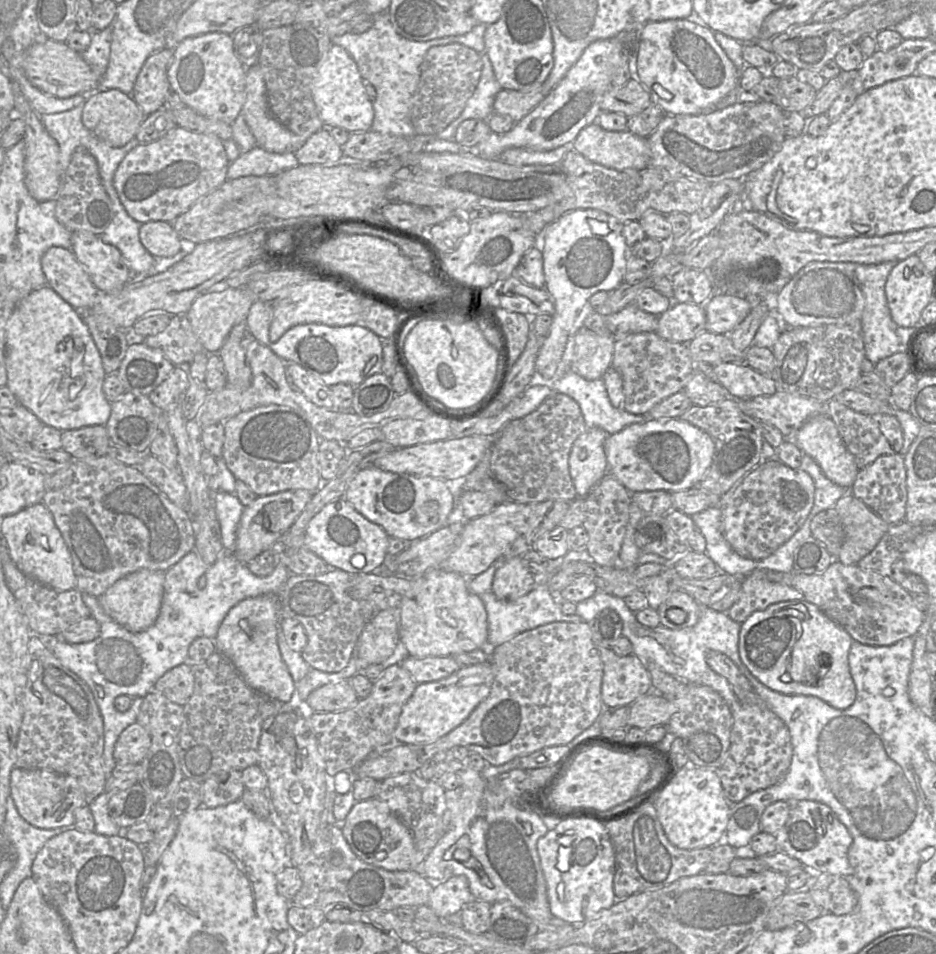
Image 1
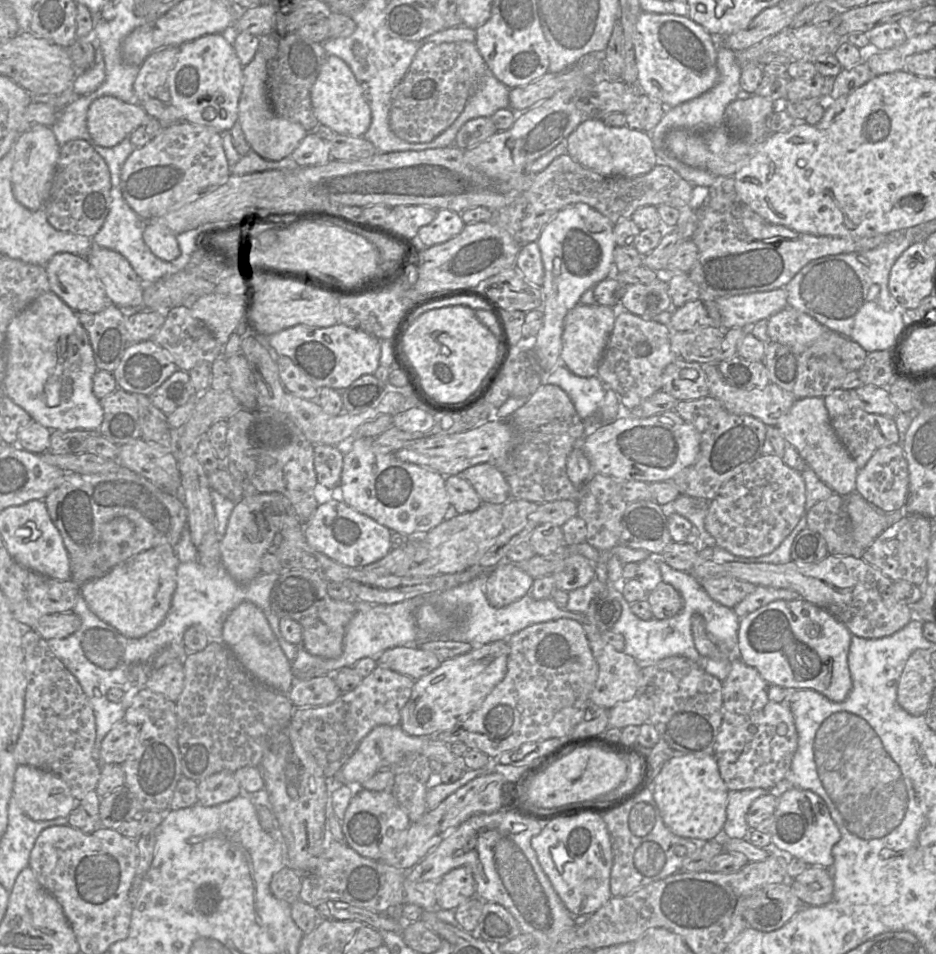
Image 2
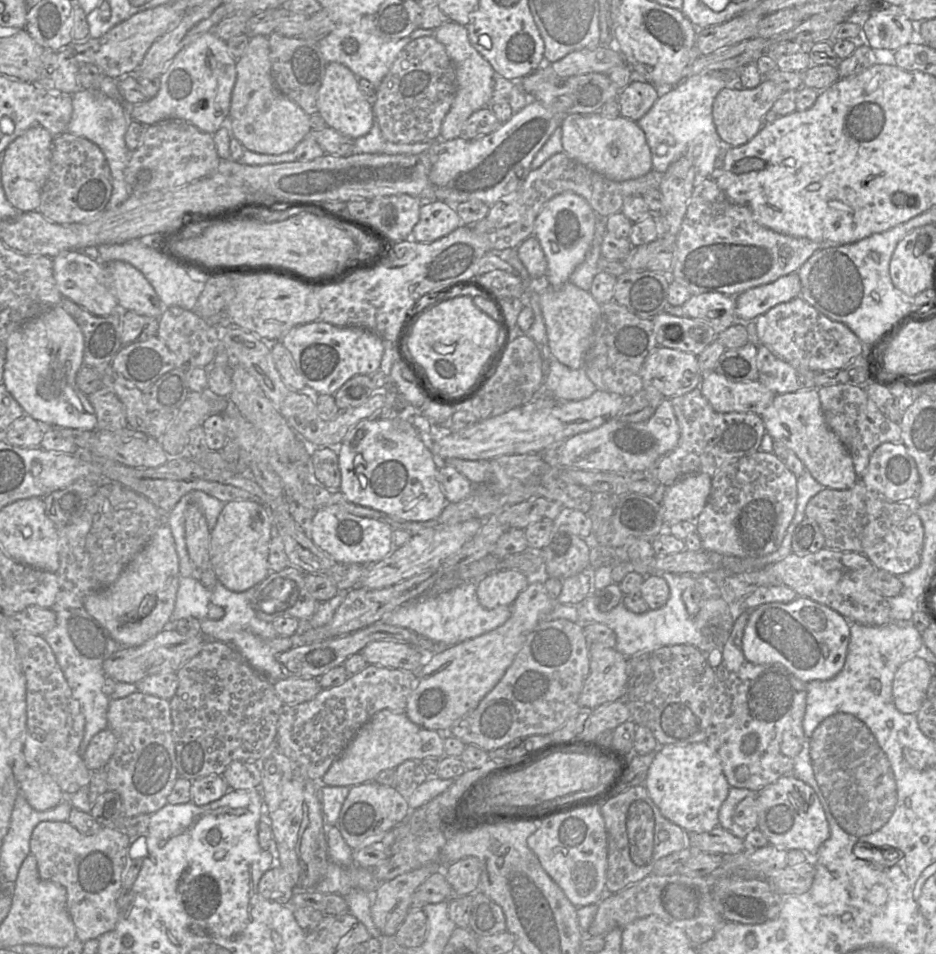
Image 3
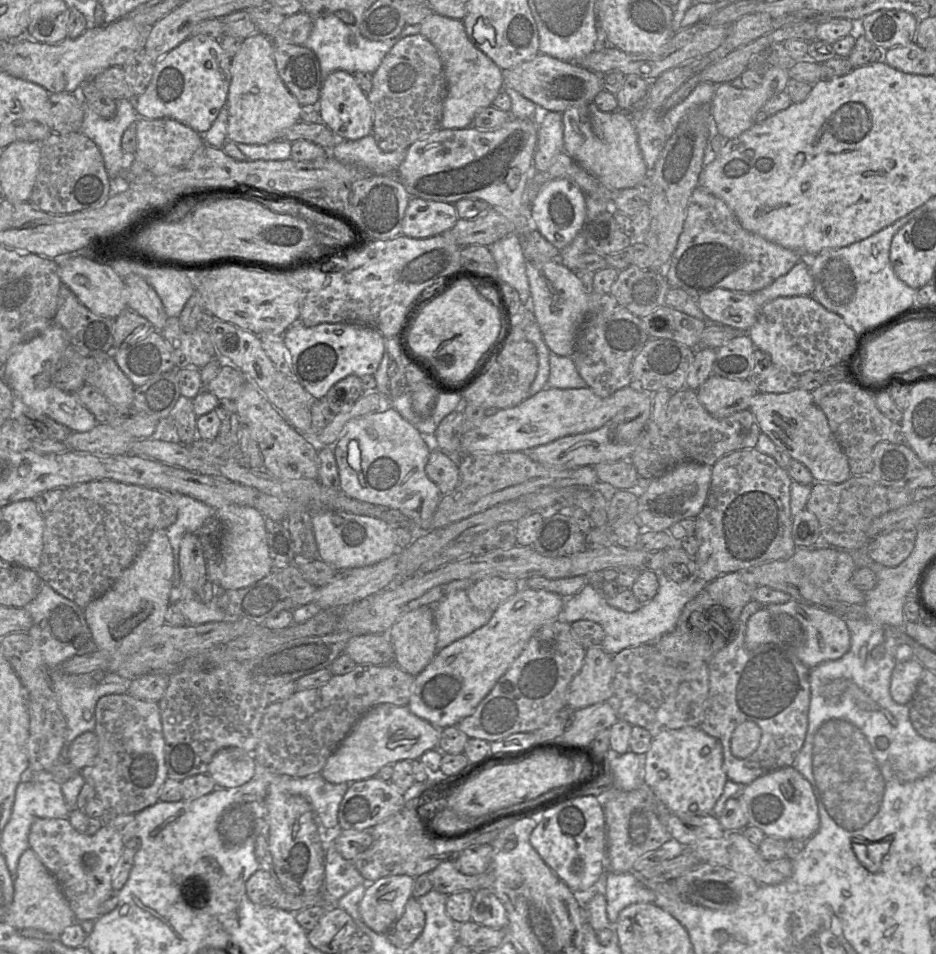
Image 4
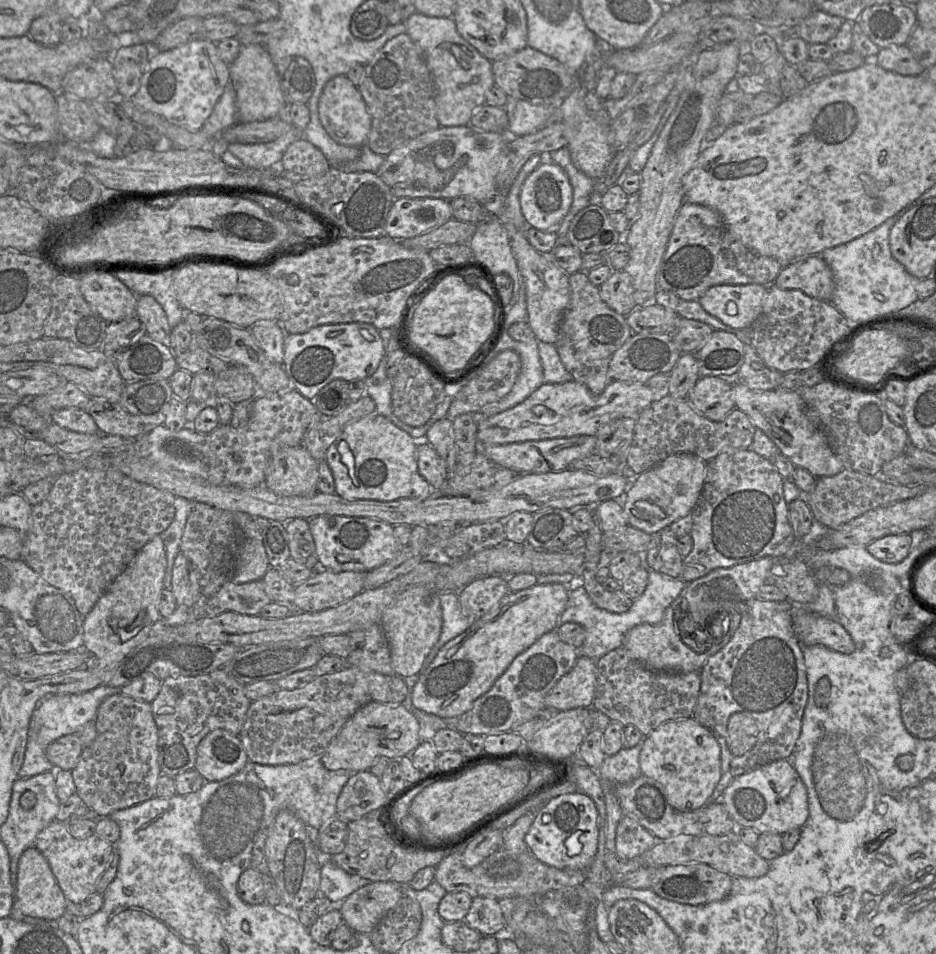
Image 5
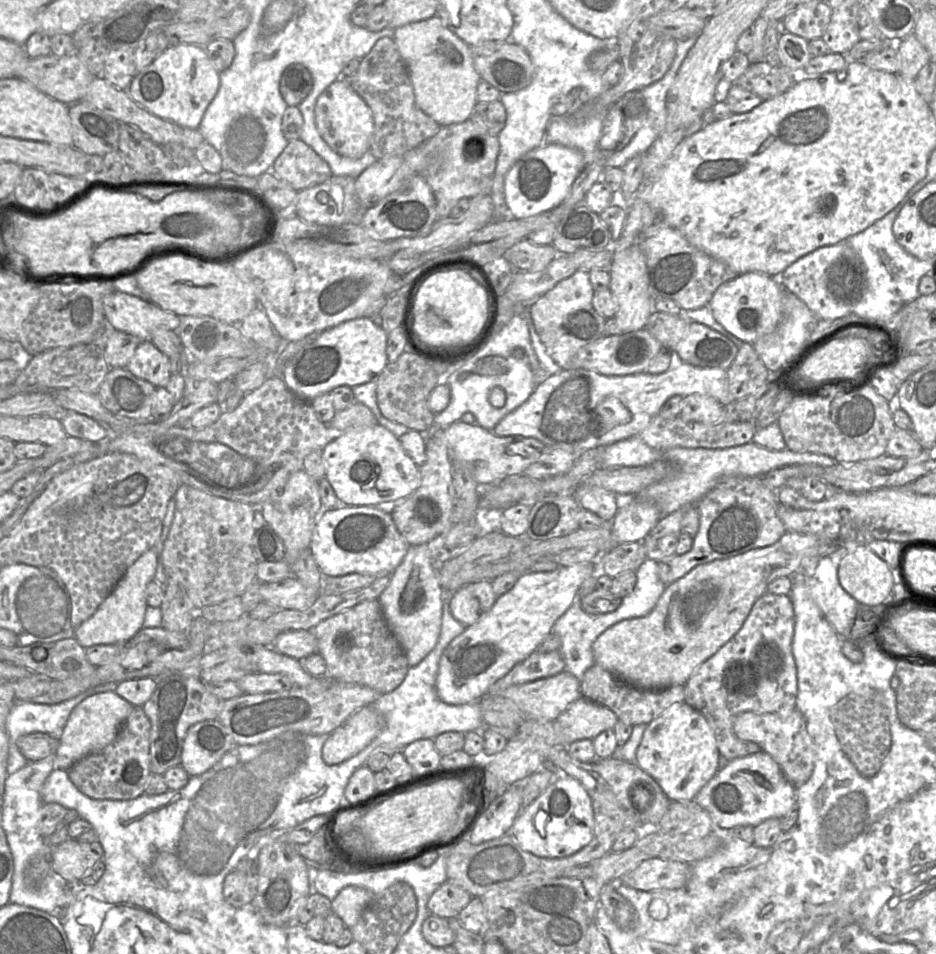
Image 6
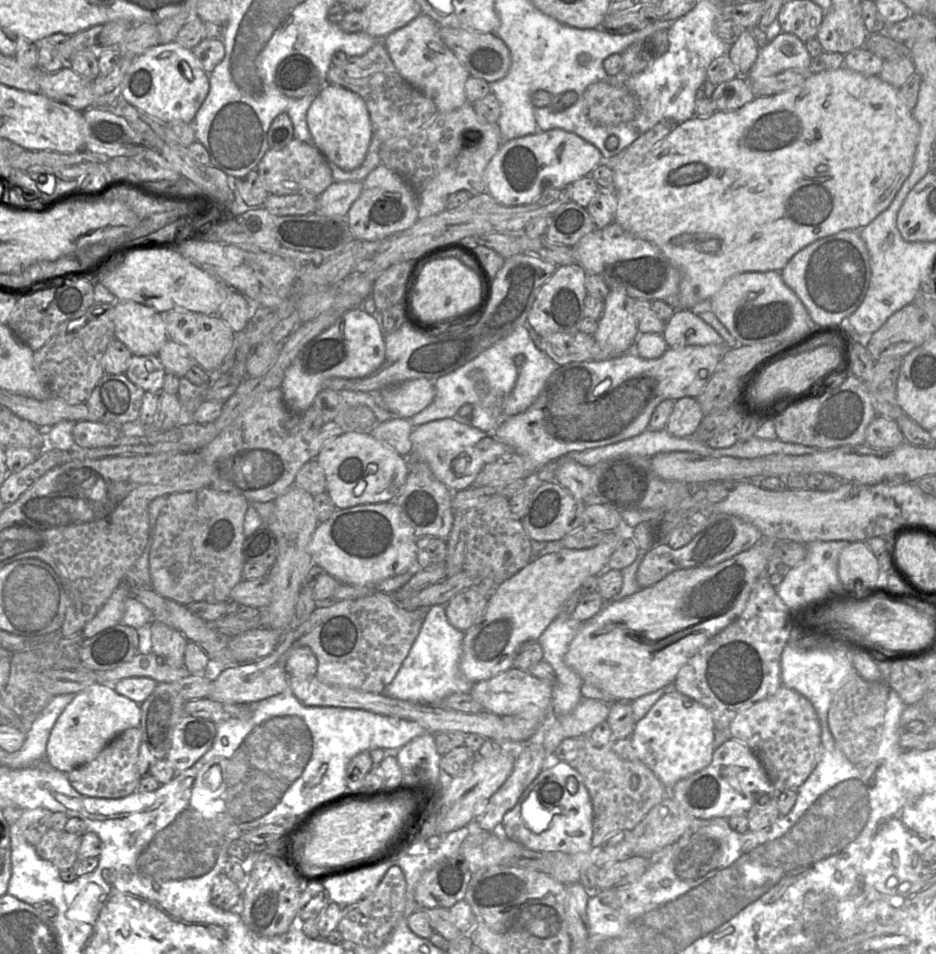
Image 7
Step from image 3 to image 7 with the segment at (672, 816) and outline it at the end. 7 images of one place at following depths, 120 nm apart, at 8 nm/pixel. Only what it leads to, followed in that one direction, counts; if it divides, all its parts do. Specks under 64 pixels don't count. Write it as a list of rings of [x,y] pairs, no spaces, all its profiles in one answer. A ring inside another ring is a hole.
[[[674,689],[664,694],[649,712],[635,723],[630,740],[639,759],[670,789],[681,779],[701,771],[711,763],[715,749],[714,735],[713,719],[706,708]]]

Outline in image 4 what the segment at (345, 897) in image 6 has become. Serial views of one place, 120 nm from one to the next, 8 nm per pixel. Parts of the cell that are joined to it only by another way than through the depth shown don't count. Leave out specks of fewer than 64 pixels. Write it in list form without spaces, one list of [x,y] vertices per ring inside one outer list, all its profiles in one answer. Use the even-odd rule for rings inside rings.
[[[408,875],[388,876],[367,883],[359,904],[363,922],[373,931],[384,934],[403,915],[414,883],[415,878]]]

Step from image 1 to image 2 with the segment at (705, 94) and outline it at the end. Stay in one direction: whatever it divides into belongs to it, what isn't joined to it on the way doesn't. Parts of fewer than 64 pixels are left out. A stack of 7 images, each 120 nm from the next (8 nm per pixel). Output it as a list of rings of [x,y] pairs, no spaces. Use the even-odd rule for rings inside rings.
[[[640,12],[634,33],[637,84],[642,93],[661,101],[666,107],[674,107],[694,99],[711,89],[717,82],[716,38],[689,17],[674,14]]]

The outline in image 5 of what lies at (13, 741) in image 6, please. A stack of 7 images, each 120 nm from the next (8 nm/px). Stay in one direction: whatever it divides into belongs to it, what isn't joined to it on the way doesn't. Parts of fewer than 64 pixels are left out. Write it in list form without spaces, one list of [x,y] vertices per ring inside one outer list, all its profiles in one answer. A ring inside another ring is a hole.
[[[102,685],[79,694],[55,694],[43,697],[31,716],[24,760],[18,778],[28,778],[43,772],[54,771],[55,767],[46,756],[47,746],[61,736],[73,734],[87,723],[95,722],[97,707],[105,698],[118,693],[120,693],[119,687]]]

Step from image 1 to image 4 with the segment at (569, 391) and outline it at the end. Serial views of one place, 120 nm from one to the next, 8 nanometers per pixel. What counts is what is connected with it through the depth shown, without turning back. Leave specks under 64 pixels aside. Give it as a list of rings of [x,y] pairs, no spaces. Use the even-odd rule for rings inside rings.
[[[550,351],[550,375],[545,388],[575,389],[588,387],[578,373],[571,357],[559,356]]]

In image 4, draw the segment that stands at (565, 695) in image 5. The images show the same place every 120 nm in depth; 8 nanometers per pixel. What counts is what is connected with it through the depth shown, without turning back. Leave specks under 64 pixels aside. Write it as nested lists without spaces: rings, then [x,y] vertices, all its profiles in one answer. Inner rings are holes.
[[[601,646],[587,649],[580,671],[567,689],[567,706],[582,709],[606,702],[613,693],[613,657]]]

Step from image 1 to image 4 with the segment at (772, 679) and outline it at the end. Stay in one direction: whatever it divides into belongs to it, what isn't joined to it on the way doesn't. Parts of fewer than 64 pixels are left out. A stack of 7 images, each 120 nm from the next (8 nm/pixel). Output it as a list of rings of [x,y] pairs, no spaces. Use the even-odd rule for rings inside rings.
[[[796,600],[763,606],[749,618],[745,632],[747,648],[754,649],[768,643],[784,646],[809,669],[822,662],[841,658],[849,650],[850,641],[845,619]]]

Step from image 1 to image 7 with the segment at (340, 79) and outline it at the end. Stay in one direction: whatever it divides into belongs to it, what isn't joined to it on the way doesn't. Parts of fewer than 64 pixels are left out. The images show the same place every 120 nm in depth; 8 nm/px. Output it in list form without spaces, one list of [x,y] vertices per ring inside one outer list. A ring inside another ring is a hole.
[[[326,84],[310,104],[306,123],[313,145],[326,159],[345,171],[362,164],[372,138],[372,127],[367,107],[356,93],[341,86]]]

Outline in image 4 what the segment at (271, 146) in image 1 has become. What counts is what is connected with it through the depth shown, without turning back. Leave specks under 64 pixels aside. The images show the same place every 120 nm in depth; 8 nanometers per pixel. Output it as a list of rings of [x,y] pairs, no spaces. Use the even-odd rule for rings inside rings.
[[[256,32],[244,39],[241,48],[232,57],[231,74],[232,78],[226,102],[228,110],[227,140],[237,144],[267,144],[280,139],[283,130],[300,121],[301,105],[287,89],[278,74],[272,40],[269,37]]]

